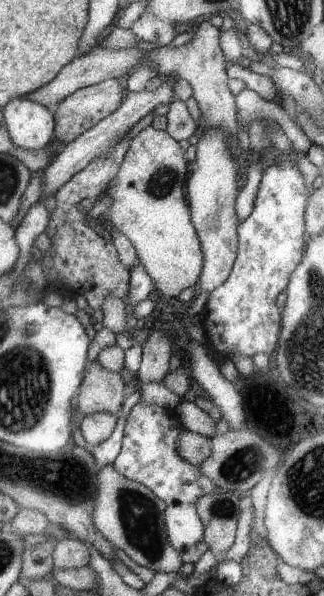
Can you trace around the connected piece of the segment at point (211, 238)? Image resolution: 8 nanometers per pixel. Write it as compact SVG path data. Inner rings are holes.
M206 128L195 144L195 170L188 176L184 193L190 221L196 230L202 252L201 274L195 282L198 293L211 292L225 282L237 252L237 218L234 202L237 195L235 161L229 154L223 128Z

